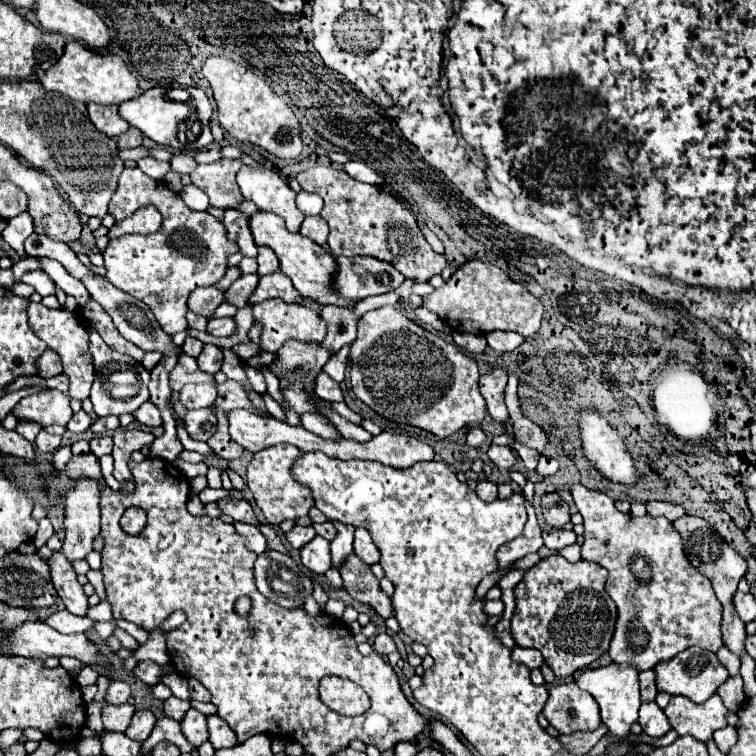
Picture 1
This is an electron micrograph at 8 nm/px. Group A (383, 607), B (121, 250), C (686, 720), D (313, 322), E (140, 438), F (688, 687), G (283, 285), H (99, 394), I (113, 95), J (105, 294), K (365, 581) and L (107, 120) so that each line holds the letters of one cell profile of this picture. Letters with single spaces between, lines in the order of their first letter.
A K
B
C
D
E
F
G
H
I
J
L

